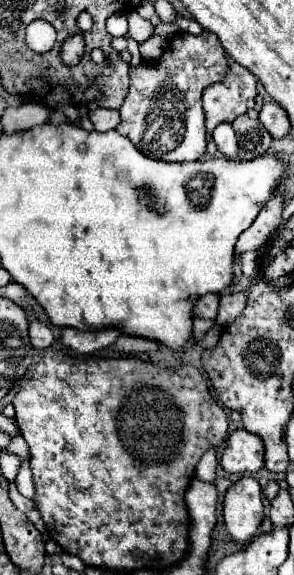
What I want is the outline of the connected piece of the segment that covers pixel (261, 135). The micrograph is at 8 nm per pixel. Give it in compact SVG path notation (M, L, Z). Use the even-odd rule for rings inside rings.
M247 114L237 116L233 120L233 128L237 132L237 142L239 142L239 152L237 160L253 160L265 154L273 142L269 132L261 126L259 120L251 120Z

